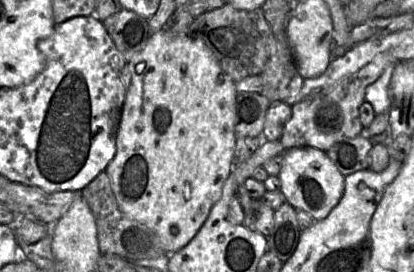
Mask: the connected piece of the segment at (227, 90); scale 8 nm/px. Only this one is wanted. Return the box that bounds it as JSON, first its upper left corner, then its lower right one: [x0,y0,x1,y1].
[106,28,236,255]

